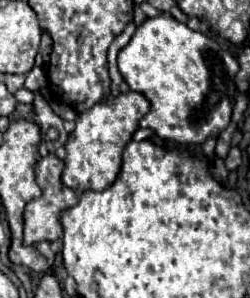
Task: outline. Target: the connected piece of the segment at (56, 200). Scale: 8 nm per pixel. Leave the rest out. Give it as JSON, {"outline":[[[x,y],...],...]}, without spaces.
{"outline":[[[47,154],[35,164],[37,184],[41,186],[43,194],[41,194],[41,198],[27,202],[27,208],[25,208],[25,214],[23,214],[23,218],[25,218],[25,246],[31,246],[31,244],[41,242],[41,240],[47,240],[47,242],[57,240],[63,234],[63,228],[61,228],[61,222],[59,222],[61,212],[79,202],[77,194],[61,182],[61,172],[63,172],[63,160],[59,160],[55,154]]]}

